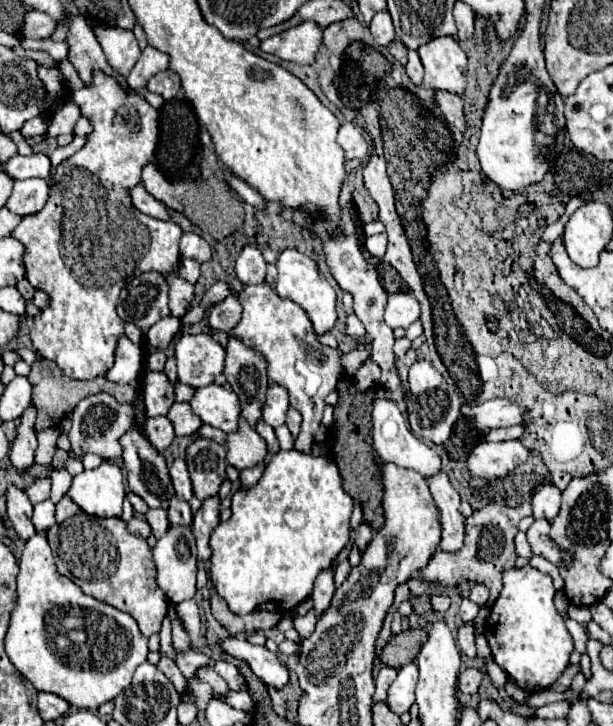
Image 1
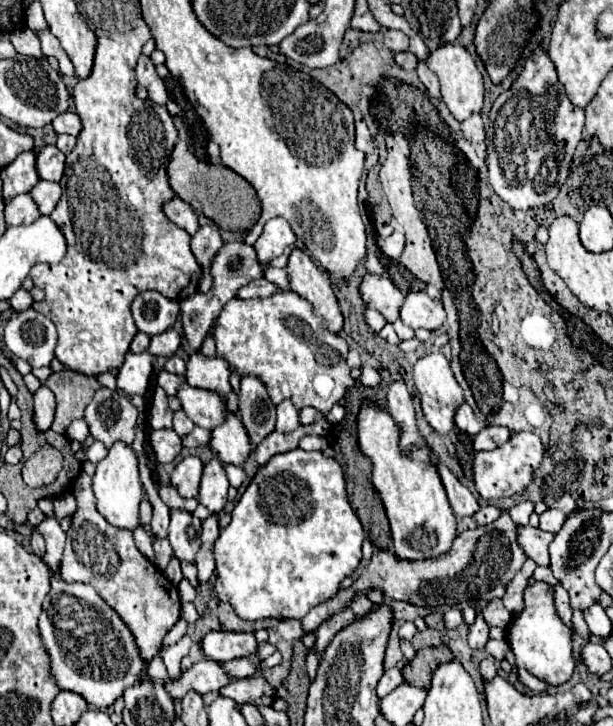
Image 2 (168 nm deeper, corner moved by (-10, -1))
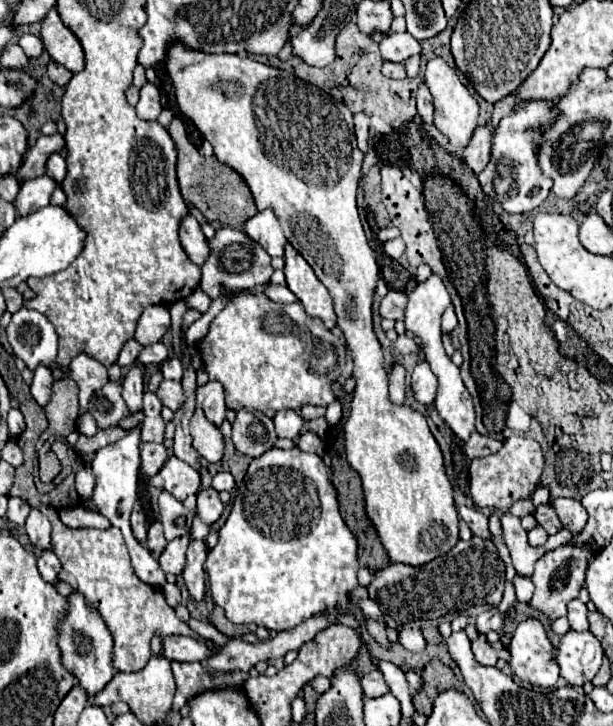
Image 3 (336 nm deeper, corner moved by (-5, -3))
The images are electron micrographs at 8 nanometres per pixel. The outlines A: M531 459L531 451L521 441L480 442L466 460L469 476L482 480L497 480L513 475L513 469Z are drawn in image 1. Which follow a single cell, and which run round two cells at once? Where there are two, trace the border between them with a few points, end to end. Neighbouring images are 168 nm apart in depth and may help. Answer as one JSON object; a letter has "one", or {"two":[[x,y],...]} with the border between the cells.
{"A":"one"}

